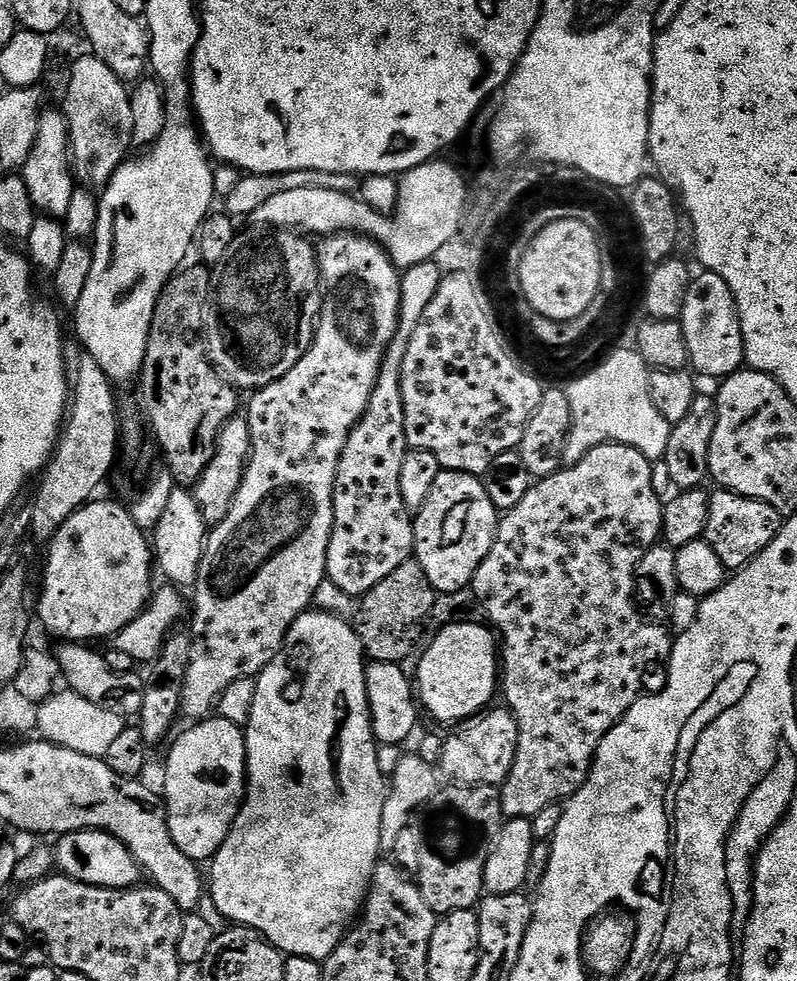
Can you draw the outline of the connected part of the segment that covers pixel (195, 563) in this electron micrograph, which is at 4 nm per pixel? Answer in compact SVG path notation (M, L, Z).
M173 487L162 518L150 536L150 547L154 553L154 564L165 576L169 585L188 590L195 585L196 571L200 565L200 555L204 549L206 525L196 505L195 495L187 487Z

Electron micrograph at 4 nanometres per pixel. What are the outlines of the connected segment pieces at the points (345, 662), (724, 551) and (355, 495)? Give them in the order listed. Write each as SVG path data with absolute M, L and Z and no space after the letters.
M322 610L303 612L292 624L283 646L270 658L259 676L255 677L254 698L250 718L244 733L244 745L248 755L248 774L246 791L239 812L236 813L230 834L222 842L210 861L212 880L210 876L210 900L225 916L232 920L233 925L241 928L251 928L259 932L269 944L273 944L279 952L288 956L305 956L321 962L328 956L349 931L350 925L361 915L364 901L368 899L368 890L372 887L372 875L382 851L379 842L379 826L382 824L382 808L386 793L386 774L380 769L380 756L376 753L378 741L372 733L372 719L368 709L366 694L366 657L361 649L360 641L356 639L356 629L339 615L326 613Z
M716 490L708 497L708 517L702 539L712 547L714 554L718 554L718 558L722 558L725 569L739 570L745 568L755 556L762 554L770 542L774 542L780 533L781 523L781 514L774 510L774 506L766 506L766 502L733 492Z
M429 262L403 269L400 277L400 304L396 329L373 386L370 400L360 421L348 436L340 455L332 487L334 526L326 554L327 583L338 586L345 597L362 598L382 578L390 578L398 566L414 556L414 516L402 502L398 481L402 478L402 458L410 450L406 438L406 414L400 389L402 362L406 346L430 306L430 298L438 294L442 279L439 263Z

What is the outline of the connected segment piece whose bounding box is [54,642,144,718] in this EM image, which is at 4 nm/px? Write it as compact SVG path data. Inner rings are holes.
M64 642L60 649L54 652L54 664L64 675L69 689L77 692L86 702L94 702L102 710L110 710L110 714L118 714L125 718L139 717L142 710L142 694L144 693L144 677L139 671L116 673L104 661L103 655L98 651L91 652L89 645L84 642Z

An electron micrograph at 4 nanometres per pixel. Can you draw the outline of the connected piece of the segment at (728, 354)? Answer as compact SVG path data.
M707 270L689 283L686 290L686 302L682 302L680 325L686 338L686 350L691 367L704 376L720 376L727 378L745 367L744 339L740 329L740 319L736 313L734 294L730 294L730 286L718 278L718 274Z

